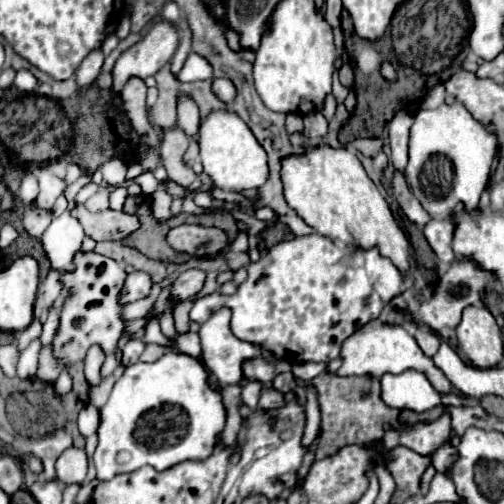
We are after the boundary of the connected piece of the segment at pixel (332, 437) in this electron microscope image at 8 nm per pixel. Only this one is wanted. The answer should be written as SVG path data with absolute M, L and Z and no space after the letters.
M323 372L311 384L319 390L319 404L321 404L321 436L317 446L317 460L335 454L339 448L347 444L371 444L379 440L385 434L385 424L391 424L393 428L401 428L397 422L399 410L385 406L385 402L379 396L379 380L373 376L349 376L339 378L335 374Z

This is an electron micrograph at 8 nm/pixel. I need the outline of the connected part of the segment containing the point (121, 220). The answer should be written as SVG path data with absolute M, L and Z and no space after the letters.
M85 204L75 206L71 214L81 222L85 234L93 238L95 242L123 240L127 234L131 234L139 226L135 216L129 216L125 212L113 212L113 210L91 212L85 208Z

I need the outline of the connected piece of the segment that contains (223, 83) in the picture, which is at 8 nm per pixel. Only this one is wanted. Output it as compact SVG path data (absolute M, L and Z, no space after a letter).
M215 78L213 80L213 94L227 106L233 104L233 98L235 98L235 86L233 82L229 82L227 78Z

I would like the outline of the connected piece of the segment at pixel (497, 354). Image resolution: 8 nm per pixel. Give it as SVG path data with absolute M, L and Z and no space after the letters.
M467 306L455 332L459 348L473 366L493 368L503 360L501 330L485 306Z

